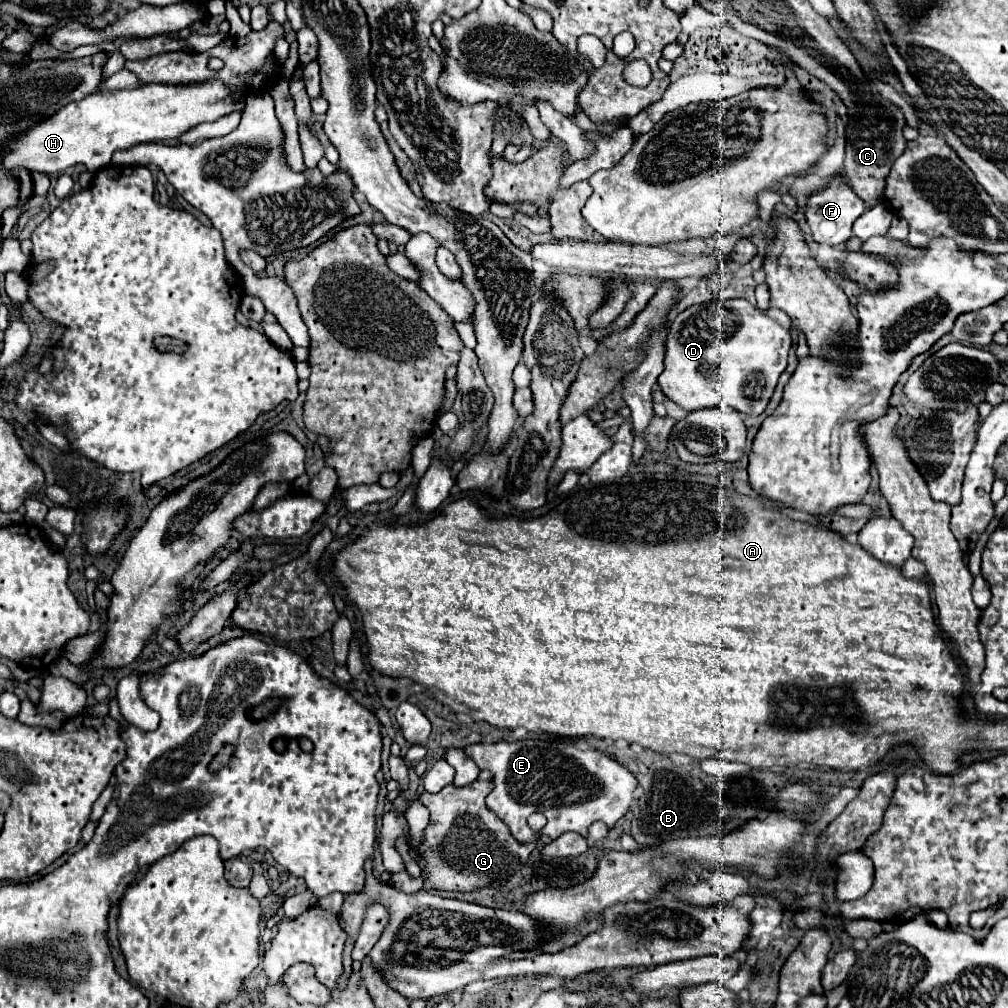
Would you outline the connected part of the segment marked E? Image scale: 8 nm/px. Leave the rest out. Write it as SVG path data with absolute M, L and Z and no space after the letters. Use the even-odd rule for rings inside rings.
M526 739L526 741L498 741L498 743L476 743L476 745L468 745L466 747L466 755L480 767L480 769L488 769L494 773L494 791L486 797L486 805L490 811L494 811L510 829L510 833L518 839L518 841L534 841L536 835L532 833L532 829L528 827L528 815L532 813L544 813L548 823L542 829L540 835L548 835L552 839L560 837L562 833L574 831L580 833L582 837L588 837L588 829L594 821L602 821L606 823L608 831L614 829L616 821L622 819L630 805L632 805L632 793L638 787L636 777L620 763L616 763L610 755L598 751L598 749L578 749L572 743L560 743L560 741L534 741L534 739Z

